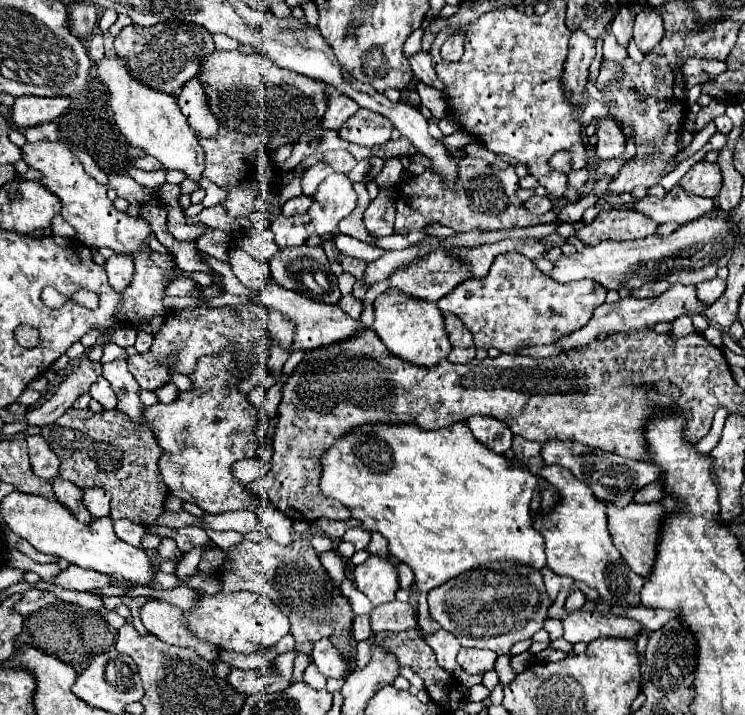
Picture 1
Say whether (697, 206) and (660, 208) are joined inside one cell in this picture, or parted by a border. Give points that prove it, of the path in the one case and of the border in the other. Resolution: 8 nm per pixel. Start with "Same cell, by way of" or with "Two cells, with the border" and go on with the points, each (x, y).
Same cell, by way of (671, 214)

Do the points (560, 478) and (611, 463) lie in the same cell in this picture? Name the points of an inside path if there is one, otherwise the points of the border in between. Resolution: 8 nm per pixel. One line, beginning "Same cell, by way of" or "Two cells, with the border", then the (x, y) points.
Two cells, with the border (541, 444), (540, 457), (546, 465), (557, 465), (568, 469), (574, 477), (577, 477), (582, 483), (586, 483), (600, 501), (605, 502)

